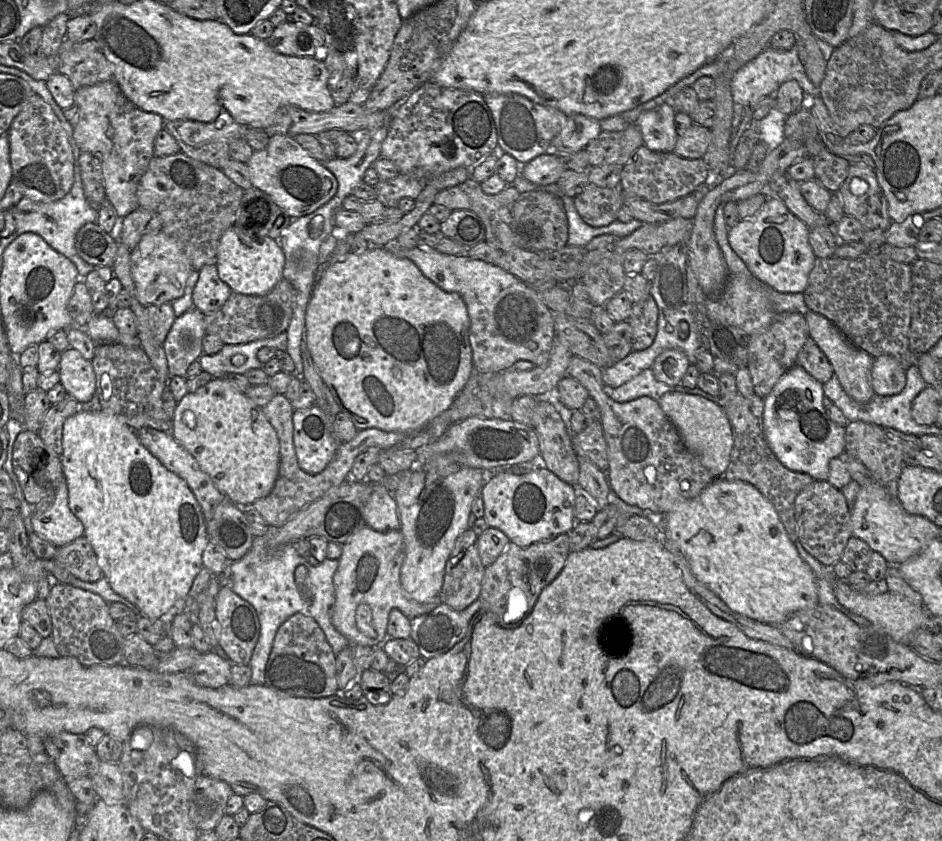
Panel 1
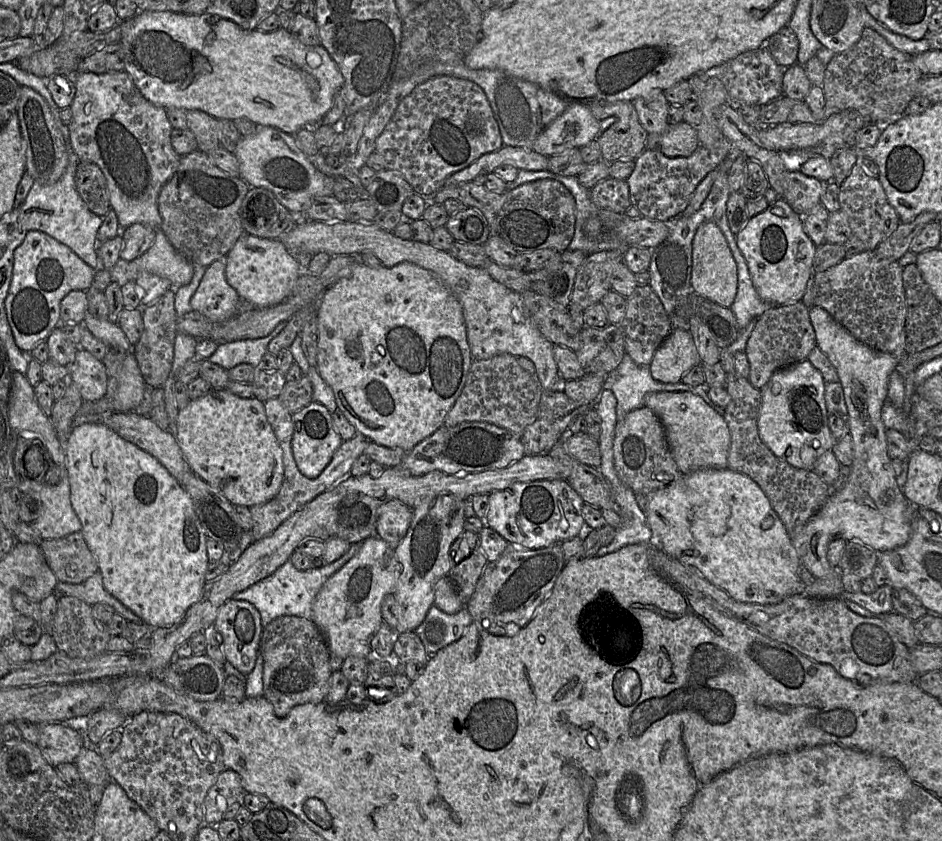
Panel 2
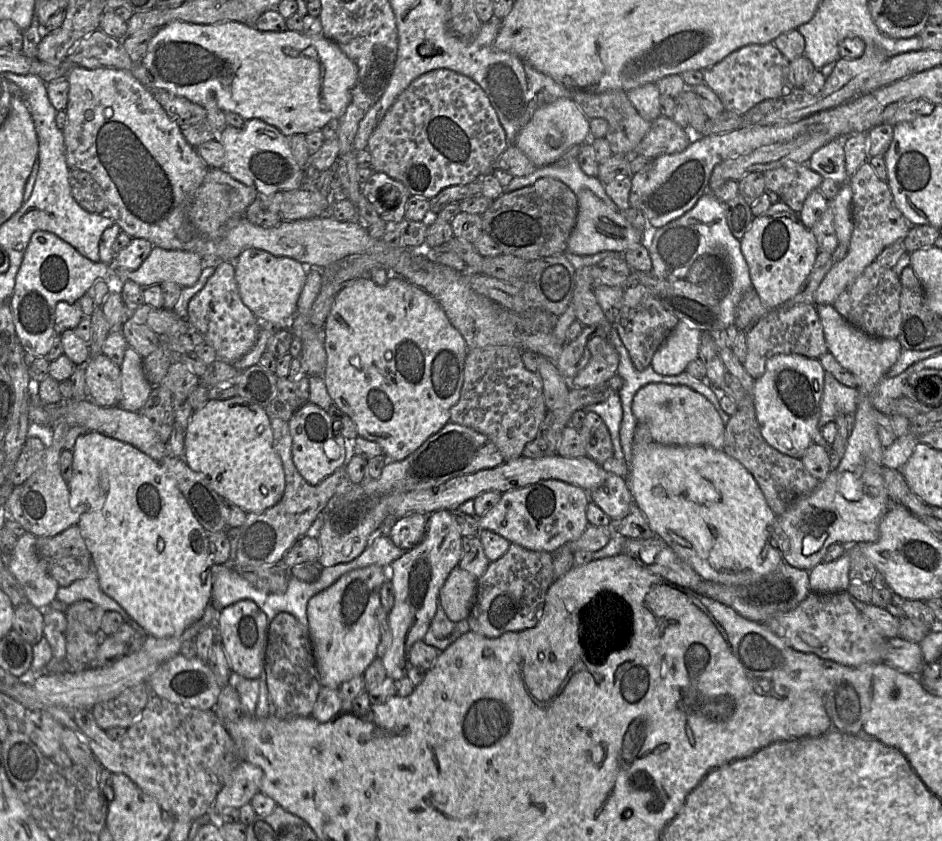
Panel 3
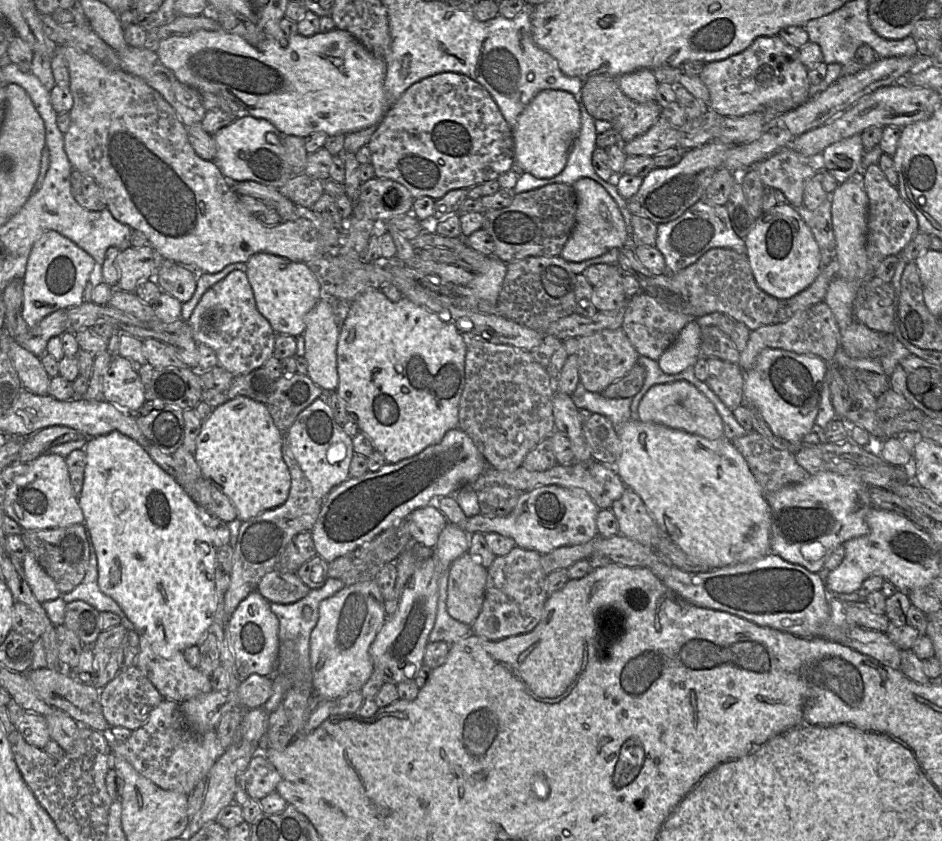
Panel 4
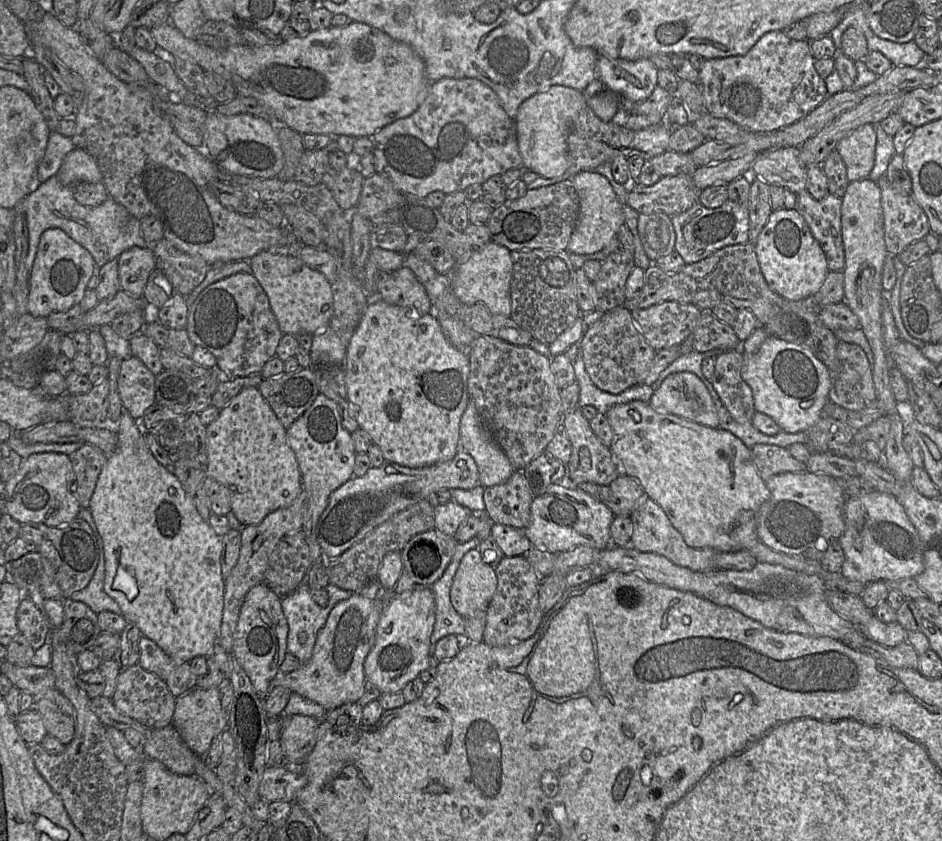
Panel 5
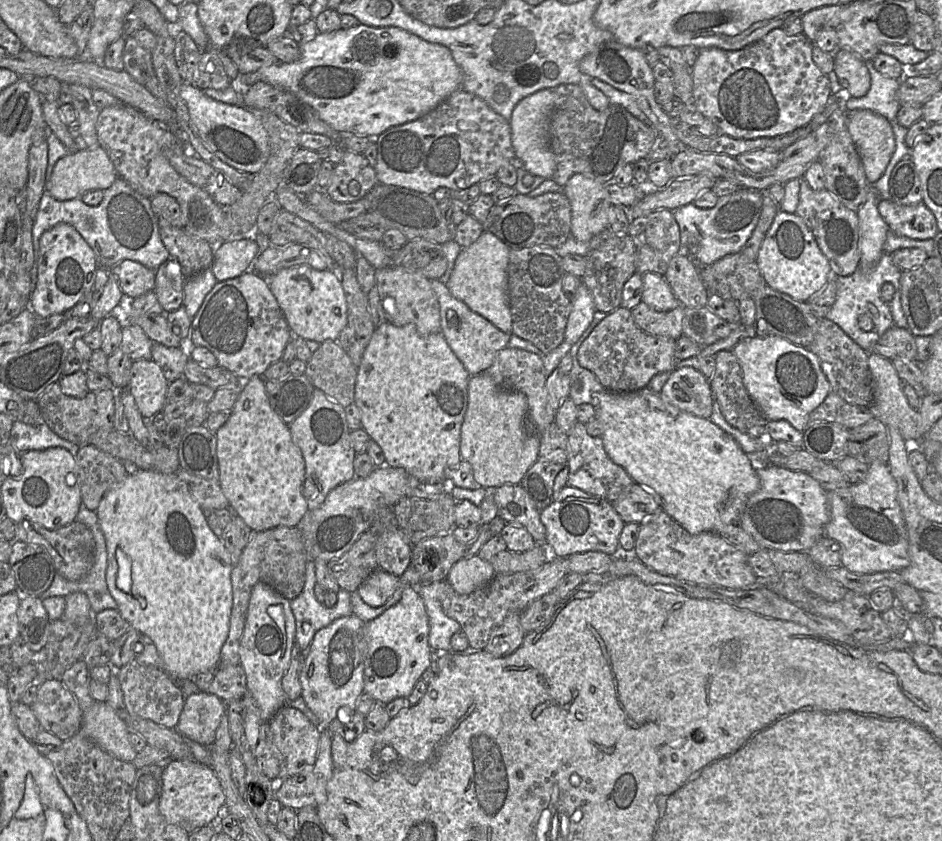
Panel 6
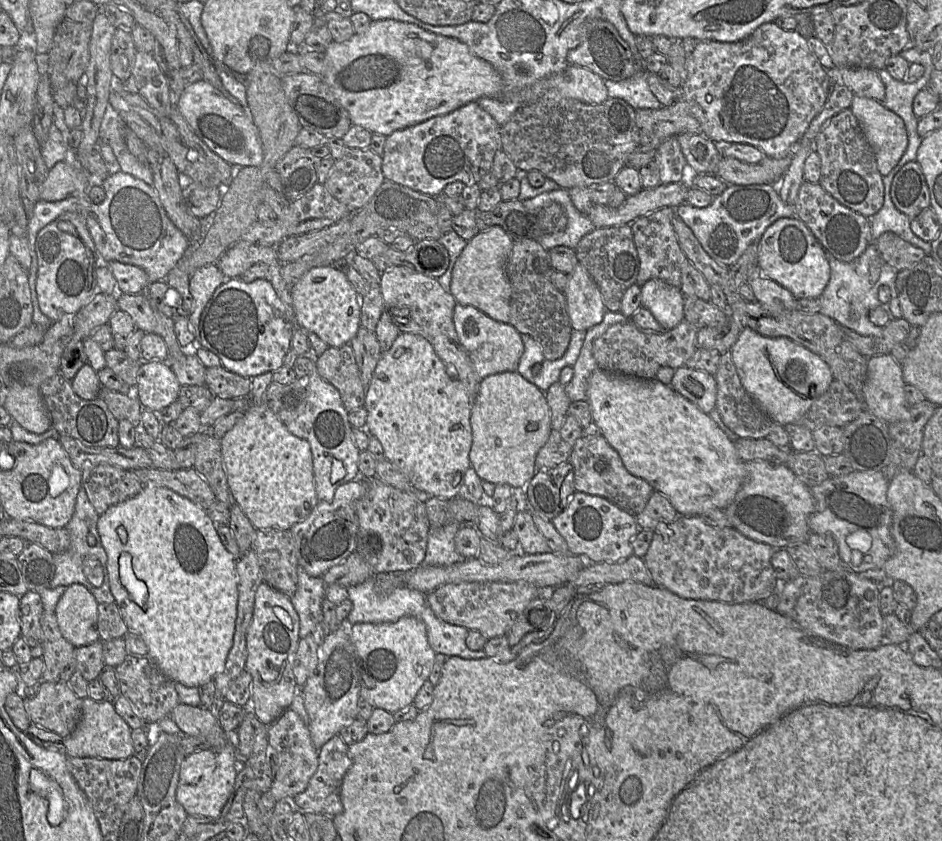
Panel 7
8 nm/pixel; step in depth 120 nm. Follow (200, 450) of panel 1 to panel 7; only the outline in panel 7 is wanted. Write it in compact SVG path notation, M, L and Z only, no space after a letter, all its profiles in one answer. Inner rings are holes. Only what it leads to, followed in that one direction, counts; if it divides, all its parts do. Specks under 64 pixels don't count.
M270 372L251 378L250 405L243 416L221 439L222 457L228 487L236 503L255 529L290 530L306 519L319 503L315 489L313 455L307 440L292 434L286 424L264 402L264 393L273 382Z

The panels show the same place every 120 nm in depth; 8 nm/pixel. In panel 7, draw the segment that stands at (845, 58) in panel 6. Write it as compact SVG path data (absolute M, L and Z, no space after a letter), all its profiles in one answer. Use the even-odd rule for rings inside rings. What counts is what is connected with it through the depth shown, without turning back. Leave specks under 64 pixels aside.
M841 67L827 70L835 82L847 86L854 95L875 99L882 102L886 95L885 85L877 70L871 68Z

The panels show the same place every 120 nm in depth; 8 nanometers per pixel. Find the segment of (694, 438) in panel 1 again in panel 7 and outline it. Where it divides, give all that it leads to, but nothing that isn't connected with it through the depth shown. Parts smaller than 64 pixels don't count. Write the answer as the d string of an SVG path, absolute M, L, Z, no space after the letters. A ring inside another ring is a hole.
M684 366L675 370L670 384L673 389L706 414L716 408L717 384L715 376Z

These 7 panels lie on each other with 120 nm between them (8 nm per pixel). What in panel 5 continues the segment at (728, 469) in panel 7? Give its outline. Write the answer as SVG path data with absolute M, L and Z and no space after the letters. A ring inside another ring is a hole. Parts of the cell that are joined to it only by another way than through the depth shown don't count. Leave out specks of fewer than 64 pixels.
M632 401L617 404L605 414L612 428L613 439L610 450L622 473L635 479L643 488L645 494L657 503L665 512L674 528L682 535L685 543L692 548L712 548L716 552L735 552L747 550L759 540L757 536L757 513L763 503L770 499L770 491L766 482L758 474L753 463L750 448L729 431L720 428L710 428L691 420L668 413L656 412L649 403Z

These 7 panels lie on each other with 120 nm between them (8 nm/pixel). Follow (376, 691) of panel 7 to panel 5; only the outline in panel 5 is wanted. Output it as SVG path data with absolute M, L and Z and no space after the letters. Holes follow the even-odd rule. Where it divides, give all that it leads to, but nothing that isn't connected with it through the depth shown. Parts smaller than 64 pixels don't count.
M431 588L408 590L393 596L383 607L377 627L373 647L364 660L366 680L374 684L381 693L402 691L405 685L417 678L421 671L429 668L430 637L435 623L435 600Z

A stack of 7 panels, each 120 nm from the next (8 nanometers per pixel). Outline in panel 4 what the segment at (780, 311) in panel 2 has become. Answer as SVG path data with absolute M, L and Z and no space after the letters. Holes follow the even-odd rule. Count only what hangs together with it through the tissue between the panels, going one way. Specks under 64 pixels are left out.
M821 302L798 312L783 323L768 325L751 331L746 348L740 353L739 366L744 372L751 370L760 352L766 348L782 349L797 354L814 355L829 365L833 363L840 343L841 330L837 320L829 306Z

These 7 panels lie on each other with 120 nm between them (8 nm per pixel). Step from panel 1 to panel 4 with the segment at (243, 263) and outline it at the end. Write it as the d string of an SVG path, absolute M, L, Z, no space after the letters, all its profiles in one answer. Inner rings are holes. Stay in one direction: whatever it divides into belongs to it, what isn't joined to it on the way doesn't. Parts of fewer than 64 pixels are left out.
M258 252L250 256L245 271L253 290L258 311L277 334L298 336L306 328L305 316L322 298L321 286L306 263L283 256Z

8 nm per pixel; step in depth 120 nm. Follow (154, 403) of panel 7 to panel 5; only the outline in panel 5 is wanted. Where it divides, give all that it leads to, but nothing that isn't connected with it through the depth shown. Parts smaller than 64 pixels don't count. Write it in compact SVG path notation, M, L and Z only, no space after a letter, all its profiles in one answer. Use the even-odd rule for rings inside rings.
M133 355L122 360L117 385L123 408L134 419L142 418L147 409L155 403L155 375Z

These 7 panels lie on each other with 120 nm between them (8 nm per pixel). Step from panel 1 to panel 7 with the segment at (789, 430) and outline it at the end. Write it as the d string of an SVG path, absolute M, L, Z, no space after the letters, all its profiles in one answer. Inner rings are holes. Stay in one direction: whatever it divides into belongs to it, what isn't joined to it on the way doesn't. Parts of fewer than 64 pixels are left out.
M744 328L730 351L745 390L774 423L782 426L798 424L834 379L820 356L786 337L765 337Z

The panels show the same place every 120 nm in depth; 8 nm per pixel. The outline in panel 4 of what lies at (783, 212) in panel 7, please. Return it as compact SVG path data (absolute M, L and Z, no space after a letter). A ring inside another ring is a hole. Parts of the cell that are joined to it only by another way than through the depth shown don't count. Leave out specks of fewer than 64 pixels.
M701 200L677 219L658 225L655 247L663 254L669 274L692 265L713 248L728 248L747 255L745 241L733 230L726 206L708 205Z

